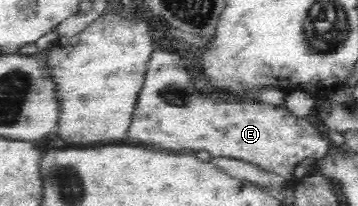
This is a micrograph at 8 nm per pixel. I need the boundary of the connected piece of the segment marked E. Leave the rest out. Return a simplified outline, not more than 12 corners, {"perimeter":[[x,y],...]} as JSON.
{"perimeter":[[153,51],[127,141],[301,179],[331,149],[285,107],[203,97]]}

